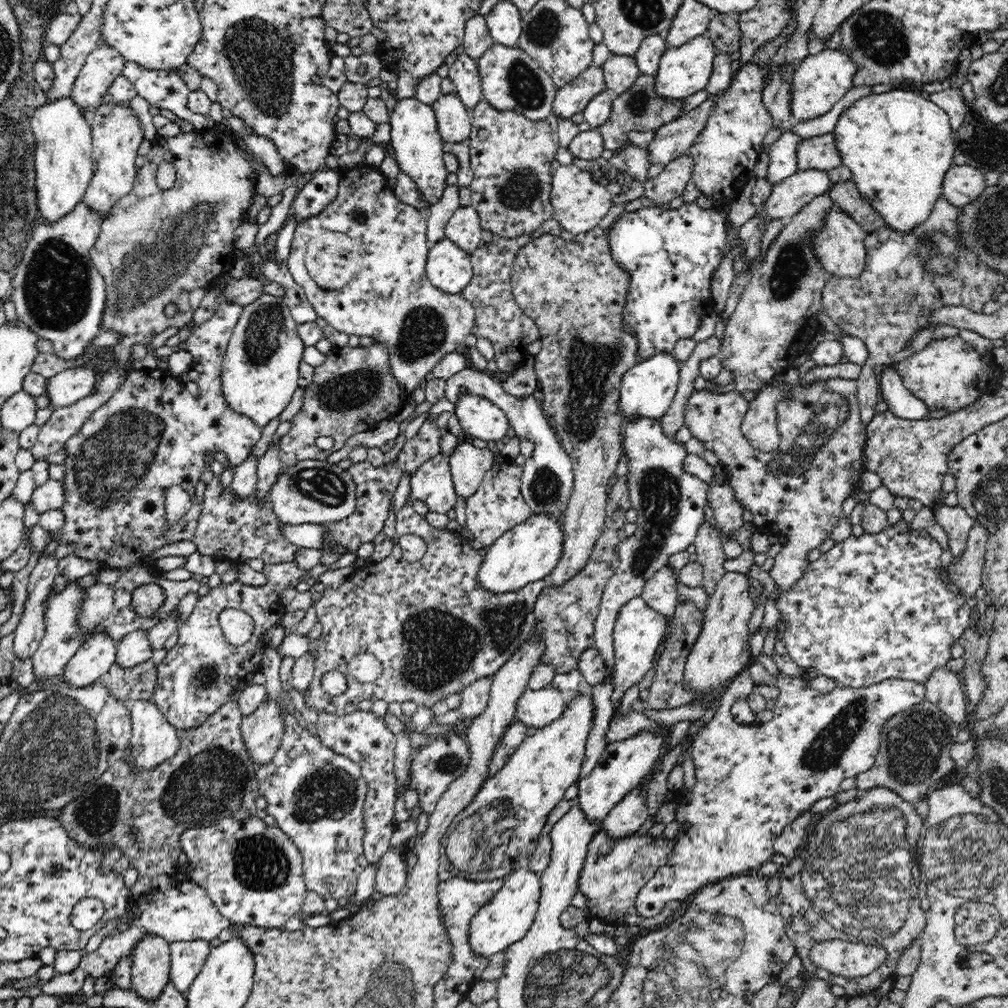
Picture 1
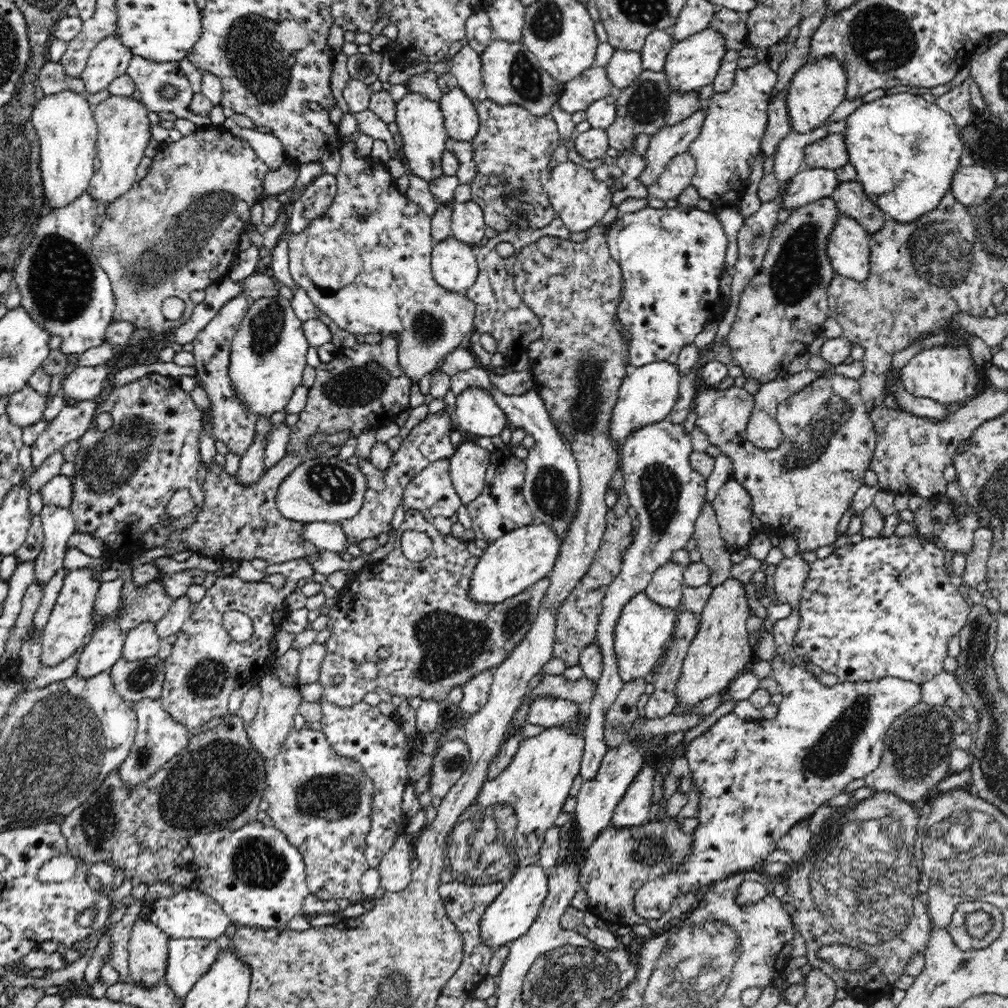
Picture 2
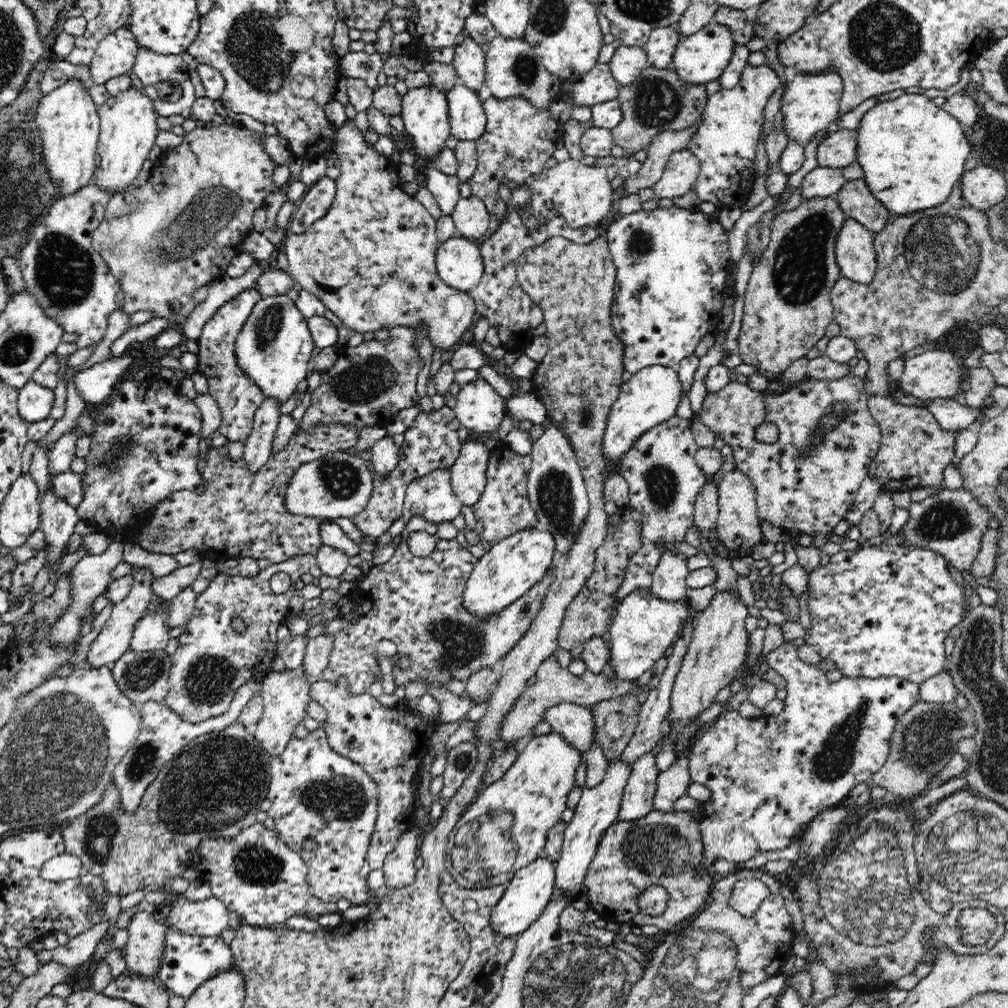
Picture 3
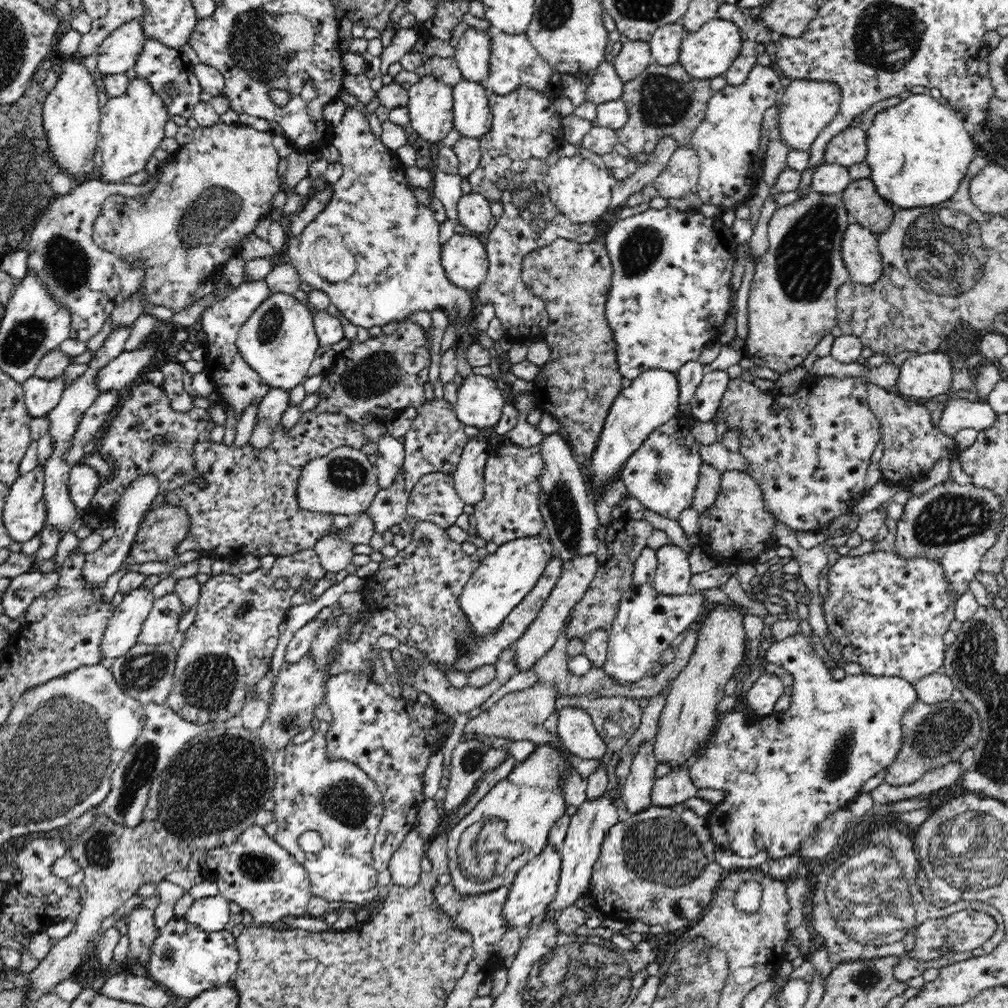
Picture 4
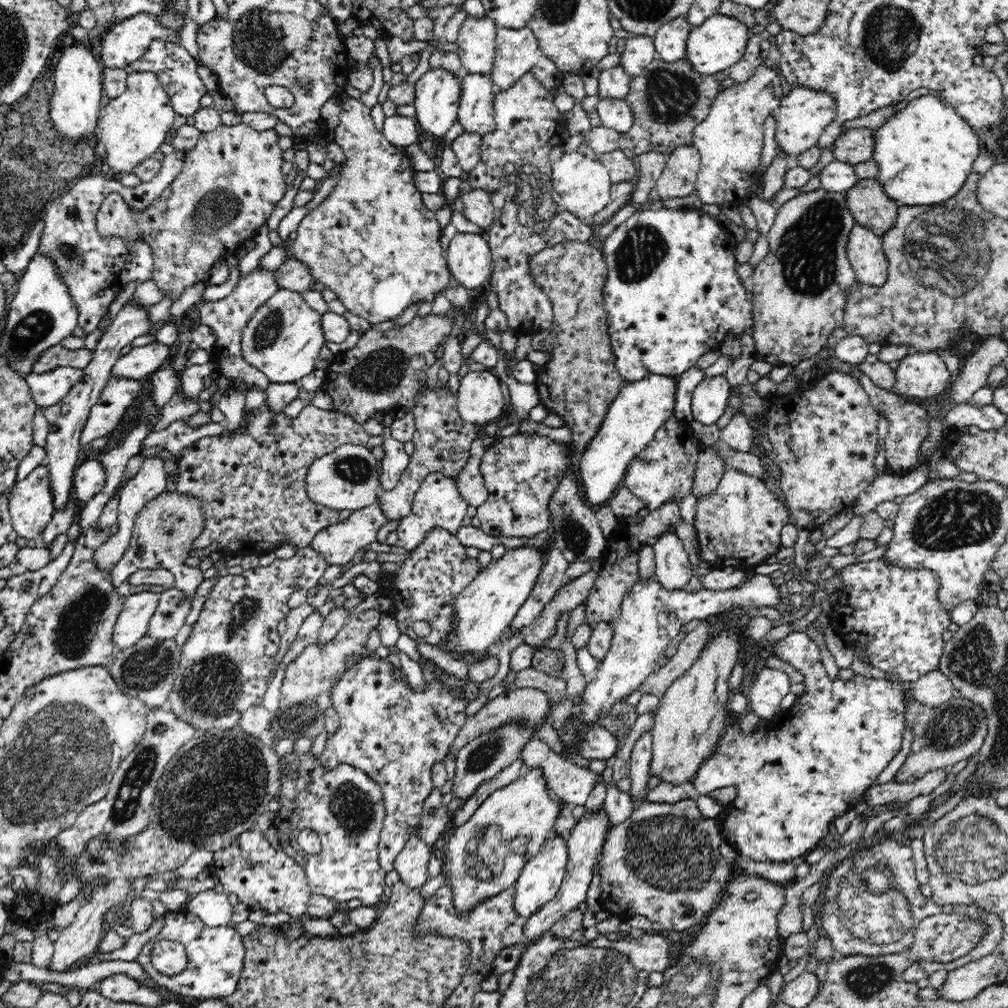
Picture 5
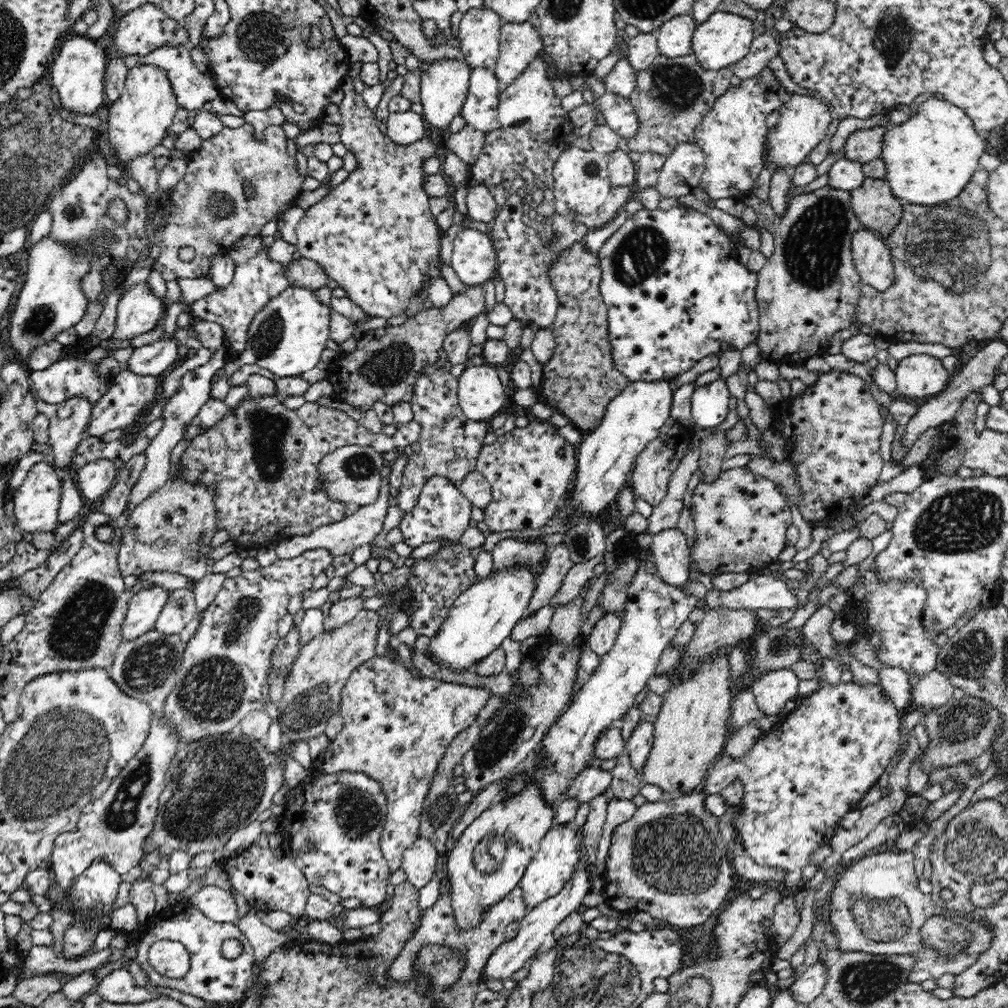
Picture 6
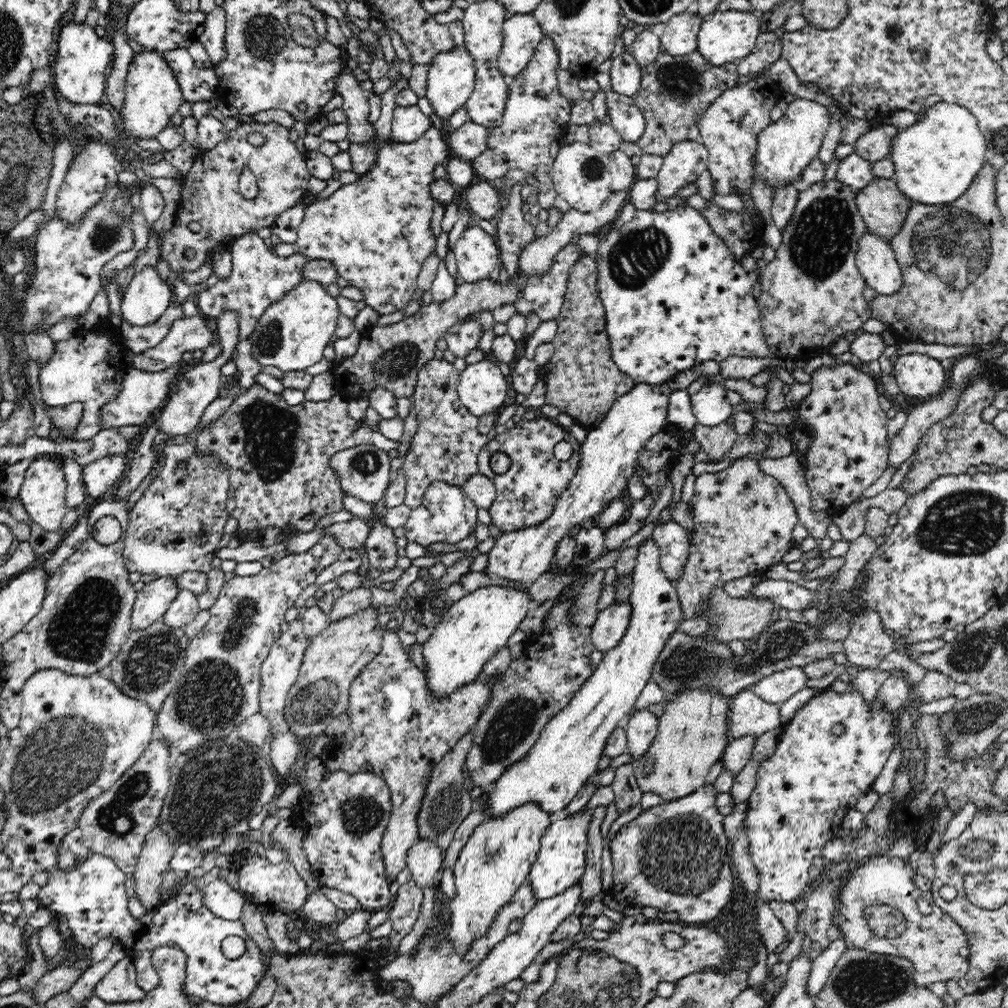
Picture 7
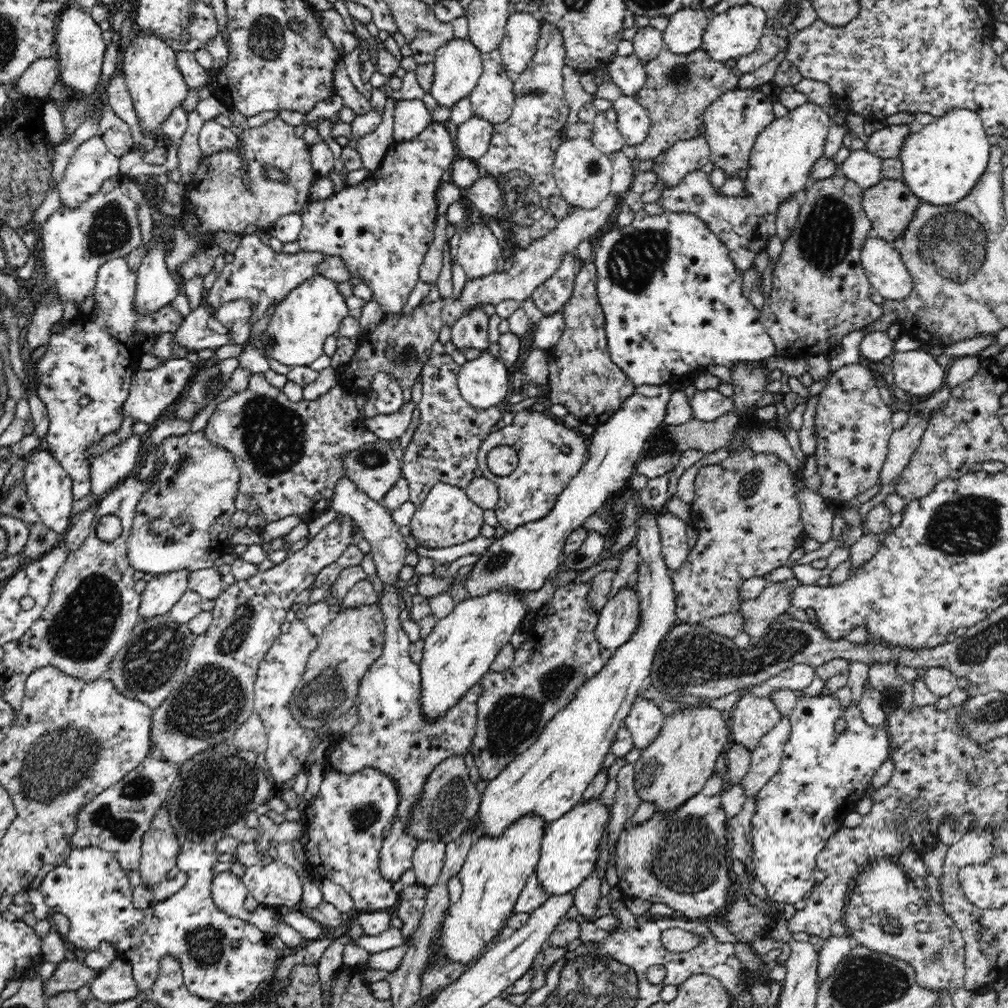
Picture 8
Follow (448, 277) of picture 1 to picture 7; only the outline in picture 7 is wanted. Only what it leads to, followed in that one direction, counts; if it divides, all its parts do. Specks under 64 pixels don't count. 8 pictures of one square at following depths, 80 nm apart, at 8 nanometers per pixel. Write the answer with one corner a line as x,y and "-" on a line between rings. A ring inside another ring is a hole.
479,225
467,227
453,250
457,271
465,282
478,282
492,276
501,265
496,236
490,235

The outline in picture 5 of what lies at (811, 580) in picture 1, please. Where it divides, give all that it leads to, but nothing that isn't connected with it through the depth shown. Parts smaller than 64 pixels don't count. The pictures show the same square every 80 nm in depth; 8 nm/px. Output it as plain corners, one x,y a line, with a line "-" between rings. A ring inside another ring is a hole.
881,558
870,562
860,562
858,564
852,563
845,568
842,568
839,573
842,576
841,579
844,580
844,587
838,593
839,599
832,605
833,611
830,613
829,619
831,620
831,627
836,629
836,632
840,634
848,646
851,646
852,648
858,644
868,646
872,667
891,672
892,674
897,674
901,680
907,681
909,684
918,680
920,676
928,674
928,672
939,670
939,662
945,644
944,640
942,640
942,635
951,622
951,615
946,613
946,611
942,609
942,605
938,603
938,596
936,596
936,592
938,592
938,579
936,579
934,572
922,567
919,569
903,569
896,567
896,565
892,565
892,563
886,563
886,561

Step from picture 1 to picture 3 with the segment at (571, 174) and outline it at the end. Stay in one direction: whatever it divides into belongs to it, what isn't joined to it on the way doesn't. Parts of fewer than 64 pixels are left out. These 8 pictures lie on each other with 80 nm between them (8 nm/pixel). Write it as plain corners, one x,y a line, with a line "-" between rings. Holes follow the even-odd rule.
570,157
550,168
548,178
552,178
552,184
556,186
556,190
552,192
554,208
560,215
564,216
568,226
572,228
593,227
604,216
608,216
613,203
613,189
604,167
600,165
587,166
583,161

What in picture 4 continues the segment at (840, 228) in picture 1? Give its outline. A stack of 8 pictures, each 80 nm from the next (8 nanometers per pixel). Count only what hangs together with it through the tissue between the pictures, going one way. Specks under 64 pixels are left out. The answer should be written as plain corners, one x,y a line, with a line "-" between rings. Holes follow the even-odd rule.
850,222
843,236
841,255
854,283
871,285
880,280
883,260
877,234
871,229

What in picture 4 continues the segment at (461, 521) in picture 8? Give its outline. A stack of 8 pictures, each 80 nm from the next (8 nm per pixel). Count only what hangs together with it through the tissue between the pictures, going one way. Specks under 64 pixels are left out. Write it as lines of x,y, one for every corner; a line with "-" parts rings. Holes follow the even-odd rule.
430,473
424,475
413,488
408,502
408,512
404,522
400,524
400,530
393,536
393,545
399,551
409,546
415,533
415,526
420,521
437,524
440,528
448,530
456,525
456,519
464,513
465,503
458,497
453,483
453,477
444,473

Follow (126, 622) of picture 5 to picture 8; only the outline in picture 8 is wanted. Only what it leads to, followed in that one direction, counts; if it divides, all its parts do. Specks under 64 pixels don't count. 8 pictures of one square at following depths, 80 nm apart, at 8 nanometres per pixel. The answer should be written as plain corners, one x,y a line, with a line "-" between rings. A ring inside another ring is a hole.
176,570
155,575
148,581
141,593
139,618
152,618
168,613
174,603
189,589
188,579
191,572
192,570

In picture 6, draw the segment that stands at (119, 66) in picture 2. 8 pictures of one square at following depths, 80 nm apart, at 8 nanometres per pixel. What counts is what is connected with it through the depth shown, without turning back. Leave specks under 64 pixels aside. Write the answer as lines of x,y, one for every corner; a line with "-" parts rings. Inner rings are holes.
148,2
134,9
134,11
121,16
113,36
105,40
109,46
108,53
110,57
116,54
126,55
126,57
133,54
144,56
150,54
154,49
166,45
168,47
190,45
188,30
182,26
180,21
168,17
168,14
159,6
153,4
153,2

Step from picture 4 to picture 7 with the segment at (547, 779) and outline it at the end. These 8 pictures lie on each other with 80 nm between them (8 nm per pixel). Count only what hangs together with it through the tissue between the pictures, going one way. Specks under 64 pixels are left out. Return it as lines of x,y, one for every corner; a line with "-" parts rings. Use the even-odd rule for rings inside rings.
520,805
506,816
487,819
473,830
456,866
456,895
447,907
449,910
448,941
452,951
465,955
475,943
491,929
500,909
504,908
528,876
541,848
545,830
550,826
552,816
536,805

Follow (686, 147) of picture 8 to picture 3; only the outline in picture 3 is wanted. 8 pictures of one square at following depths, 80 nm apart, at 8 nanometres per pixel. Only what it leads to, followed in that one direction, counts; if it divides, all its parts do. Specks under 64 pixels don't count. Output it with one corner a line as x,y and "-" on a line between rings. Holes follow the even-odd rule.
684,148
678,150
667,163
660,180
653,184
659,198
678,198
694,190
700,172
700,162
693,152

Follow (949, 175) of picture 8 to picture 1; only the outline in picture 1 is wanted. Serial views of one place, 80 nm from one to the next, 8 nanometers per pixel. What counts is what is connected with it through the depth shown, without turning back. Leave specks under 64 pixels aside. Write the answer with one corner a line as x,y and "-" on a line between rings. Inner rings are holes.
897,87
897,89
890,90
878,95
868,95
859,98
850,108
844,111
844,114
840,115
840,120
836,123
833,135
836,139
837,147
839,148
840,157
844,161
844,165
851,170
851,180
857,184
858,190
862,193
862,196
882,215
885,220
885,224
891,226
894,230
900,232
910,232
916,224
920,224
922,220
926,220
935,202
943,194
943,184
948,169
952,168
953,161
956,155
956,143
954,137
954,130
951,127
949,116
947,112
934,104
928,97
923,97
919,93
914,91
906,91
904,87

